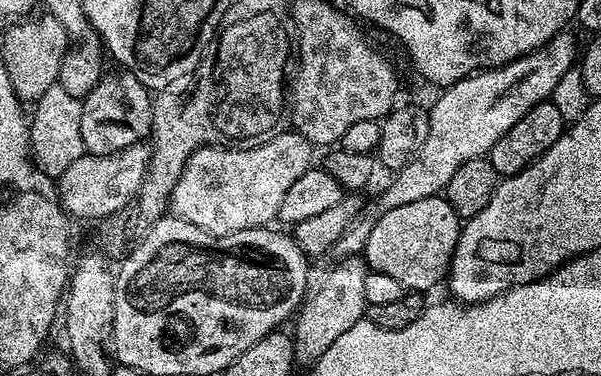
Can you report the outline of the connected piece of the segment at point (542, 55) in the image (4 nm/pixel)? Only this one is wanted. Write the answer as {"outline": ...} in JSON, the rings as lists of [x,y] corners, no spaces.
{"outline":[[[568,30],[558,33],[542,47],[514,62],[503,64],[501,68],[485,68],[464,77],[457,84],[447,85],[441,91],[444,93],[437,98],[436,105],[428,112],[426,142],[422,142],[422,146],[413,154],[412,161],[393,175],[396,177],[385,186],[376,204],[369,203],[364,211],[356,215],[354,222],[346,226],[346,234],[338,238],[331,255],[343,258],[363,253],[366,238],[383,212],[394,210],[394,206],[406,206],[406,202],[418,202],[418,198],[443,193],[450,178],[454,178],[454,170],[458,170],[462,162],[479,156],[487,157],[494,142],[498,142],[498,138],[502,138],[502,134],[506,134],[506,130],[510,130],[510,126],[514,126],[514,122],[518,122],[526,110],[549,99],[558,80],[573,69],[578,48],[576,52],[576,40],[570,33]]]}

